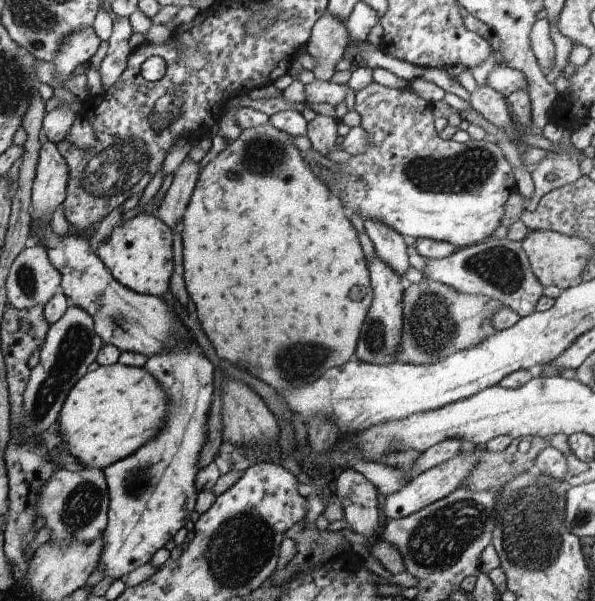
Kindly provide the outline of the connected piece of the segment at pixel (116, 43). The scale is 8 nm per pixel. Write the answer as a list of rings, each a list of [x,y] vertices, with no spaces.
[[[115,17],[112,20],[112,35],[109,38],[107,54],[99,68],[102,88],[110,89],[128,65],[129,55],[133,49],[129,47],[129,38],[134,32],[128,17]]]

